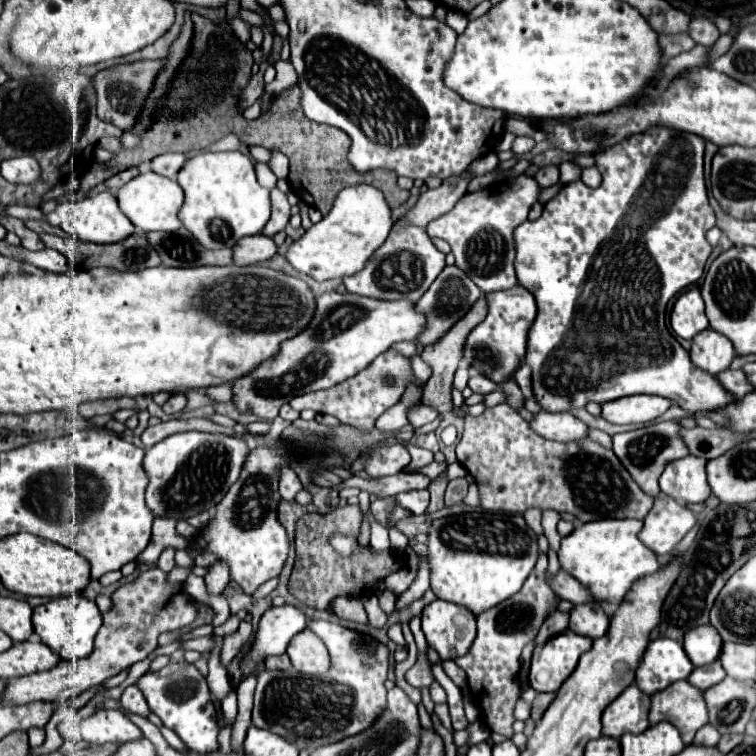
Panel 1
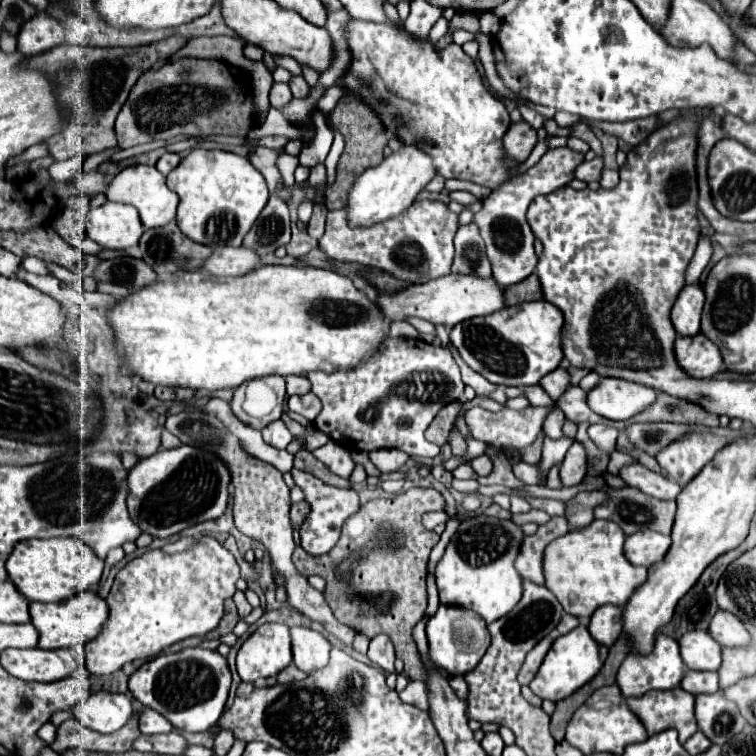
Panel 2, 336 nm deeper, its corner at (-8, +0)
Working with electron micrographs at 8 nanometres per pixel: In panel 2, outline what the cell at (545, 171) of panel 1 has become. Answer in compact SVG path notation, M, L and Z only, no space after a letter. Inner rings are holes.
M596 157L596 159L592 159L592 161L584 161L584 163L576 169L576 177L578 177L580 181L586 181L586 183L590 183L590 181L600 181L602 171L604 171L604 159L602 159L602 157Z

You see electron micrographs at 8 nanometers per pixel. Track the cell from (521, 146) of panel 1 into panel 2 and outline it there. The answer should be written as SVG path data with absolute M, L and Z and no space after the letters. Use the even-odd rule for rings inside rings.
M568 147L548 149L542 155L540 163L536 163L536 167L530 167L526 173L512 177L508 183L492 191L490 197L482 201L482 211L474 215L474 223L480 227L482 239L486 243L486 253L492 263L492 275L502 287L510 287L524 281L528 275L532 275L538 263L538 257L534 253L534 235L526 223L528 205L536 195L552 193L558 187L568 185L574 179L576 167L582 161L584 161L584 153L572 151Z

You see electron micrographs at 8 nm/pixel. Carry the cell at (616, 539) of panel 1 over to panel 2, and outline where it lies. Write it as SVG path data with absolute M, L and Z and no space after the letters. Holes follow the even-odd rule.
M592 521L588 527L568 531L548 543L544 551L546 587L560 599L568 615L588 621L602 605L626 605L628 597L646 581L646 569L634 567L624 557L624 531L612 521Z

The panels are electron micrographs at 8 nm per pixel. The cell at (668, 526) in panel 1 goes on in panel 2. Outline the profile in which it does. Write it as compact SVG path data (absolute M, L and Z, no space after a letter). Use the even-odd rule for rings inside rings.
M652 529L638 531L630 535L624 543L626 559L632 565L642 565L642 567L650 567L662 561L668 549L670 549L670 537Z

